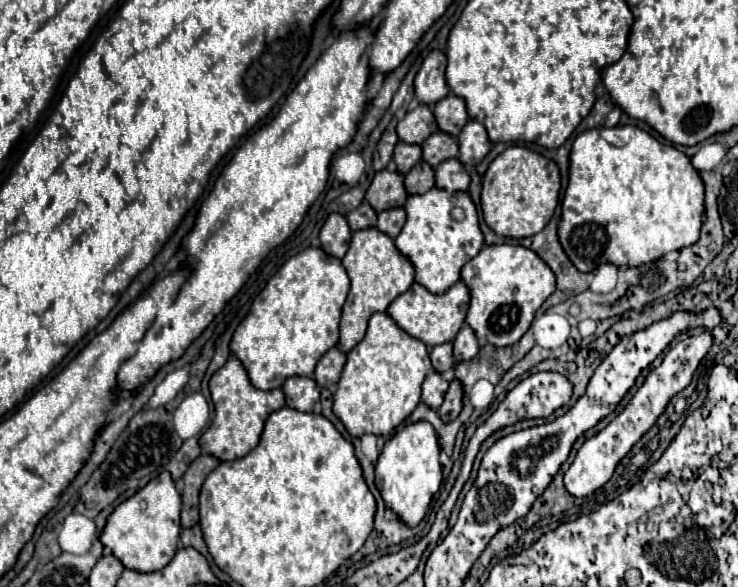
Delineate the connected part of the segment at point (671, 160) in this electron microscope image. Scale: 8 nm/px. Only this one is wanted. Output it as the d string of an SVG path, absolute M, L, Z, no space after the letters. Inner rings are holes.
M633 125L589 129L577 135L569 153L569 183L561 201L561 221L557 227L559 243L581 273L595 271L605 263L615 267L639 267L669 251L693 245L699 239L705 211L703 199L703 181L685 153L659 143L647 131Z

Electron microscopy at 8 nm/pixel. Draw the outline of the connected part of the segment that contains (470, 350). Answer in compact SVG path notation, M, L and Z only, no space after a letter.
M463 325L463 329L453 339L453 359L457 363L469 361L471 357L475 357L477 351L479 351L479 341L477 341L475 333L471 331L471 327Z

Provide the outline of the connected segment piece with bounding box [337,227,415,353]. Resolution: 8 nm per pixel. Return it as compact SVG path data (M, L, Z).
M375 227L353 233L353 237L349 241L349 249L347 249L345 257L341 259L341 265L345 267L345 271L349 275L351 289L349 289L347 301L341 311L337 347L343 349L343 353L349 353L363 339L369 317L377 311L385 311L395 297L399 297L413 285L415 271L413 271L413 265L409 263L409 259L403 257L395 249L393 239Z

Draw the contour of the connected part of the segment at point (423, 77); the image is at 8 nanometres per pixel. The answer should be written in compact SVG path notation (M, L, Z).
M431 51L425 57L413 81L415 97L419 99L419 103L435 105L439 99L449 95L449 87L445 83L445 65L447 65L447 57L443 51Z

